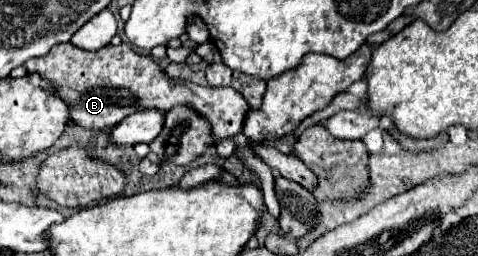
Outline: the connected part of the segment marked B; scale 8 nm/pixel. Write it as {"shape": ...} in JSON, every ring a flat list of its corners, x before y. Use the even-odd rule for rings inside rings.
{"shape":[[67,42,53,46,47,56,27,60,25,68,29,72,41,74,43,78,49,78,55,84,61,98,65,98,65,102,69,104,71,120,75,120,83,128,93,130,113,128,137,110,159,108,167,112,173,106,191,104,211,122,213,138,217,142,239,134,243,128,245,114,249,110,247,100,237,90,211,86,205,88,181,78,173,80,157,66,157,62,149,54,141,54,133,50,129,44,109,44,97,52,87,52]]}

